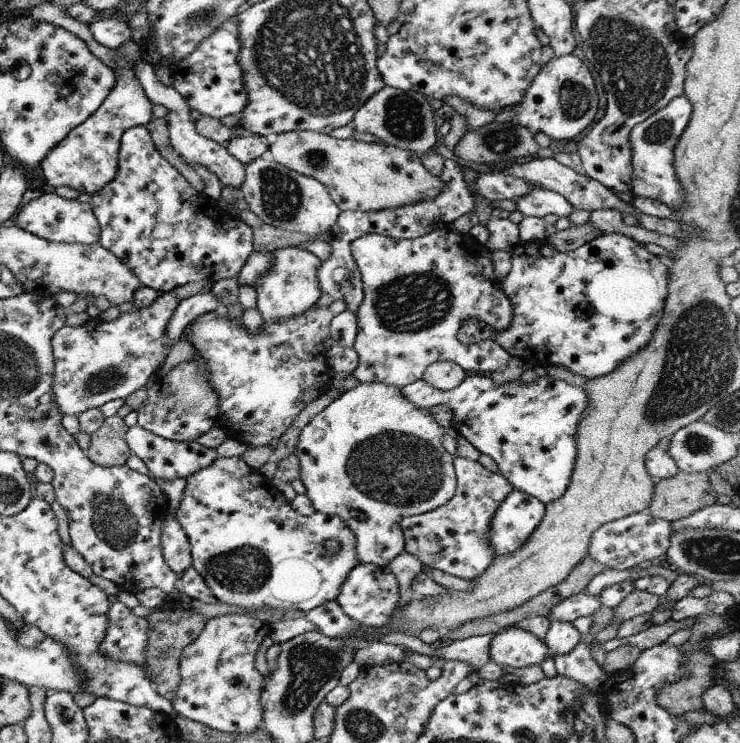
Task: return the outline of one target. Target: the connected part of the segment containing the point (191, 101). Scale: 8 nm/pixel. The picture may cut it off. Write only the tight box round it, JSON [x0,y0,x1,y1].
[170,16,247,119]

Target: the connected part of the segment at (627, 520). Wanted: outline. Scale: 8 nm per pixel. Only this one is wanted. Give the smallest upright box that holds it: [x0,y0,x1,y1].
[587,509,671,571]

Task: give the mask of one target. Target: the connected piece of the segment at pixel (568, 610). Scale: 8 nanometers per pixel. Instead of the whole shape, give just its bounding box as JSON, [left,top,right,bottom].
[545,592,601,623]

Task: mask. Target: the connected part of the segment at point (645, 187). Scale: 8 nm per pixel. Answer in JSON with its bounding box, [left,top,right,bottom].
[628,97,691,212]

